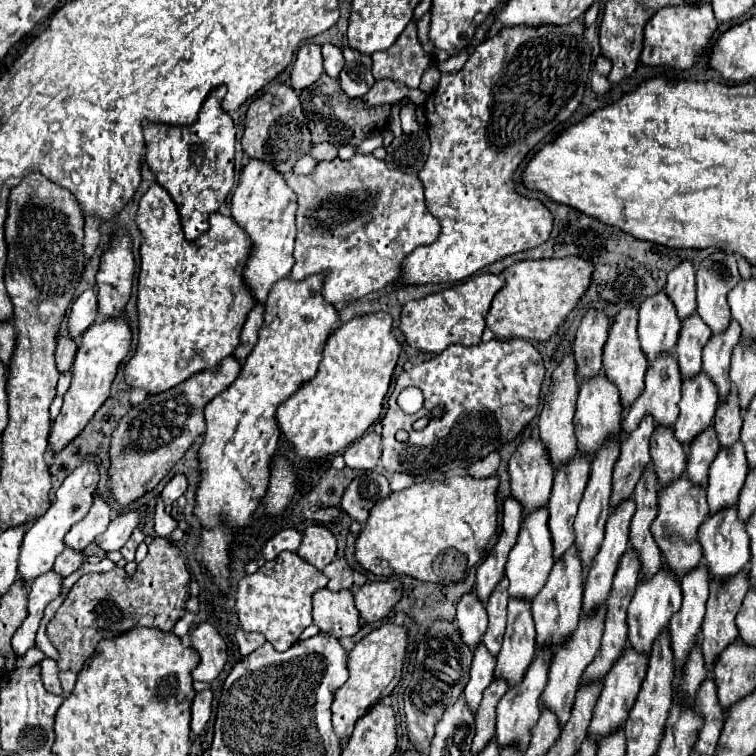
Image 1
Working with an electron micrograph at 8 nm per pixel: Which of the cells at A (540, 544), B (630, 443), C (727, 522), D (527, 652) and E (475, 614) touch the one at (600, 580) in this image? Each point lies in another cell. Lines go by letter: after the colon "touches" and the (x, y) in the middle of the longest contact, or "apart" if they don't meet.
A: apart
B: touches (622, 502)
C: apart
D: apart
E: apart

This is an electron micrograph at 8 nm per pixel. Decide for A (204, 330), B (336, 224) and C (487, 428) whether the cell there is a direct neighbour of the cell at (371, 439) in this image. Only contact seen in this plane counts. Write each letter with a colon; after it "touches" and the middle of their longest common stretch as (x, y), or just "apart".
A: apart
B: apart
C: touches (381, 450)

